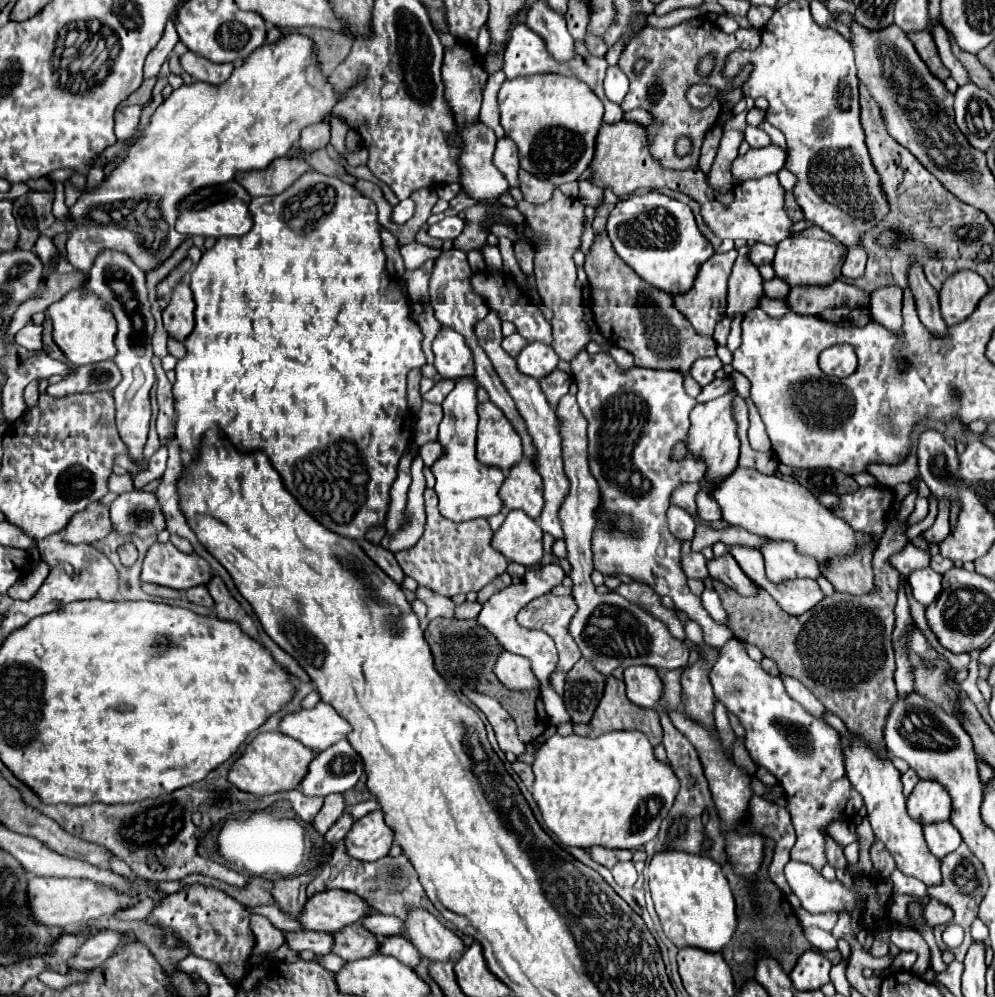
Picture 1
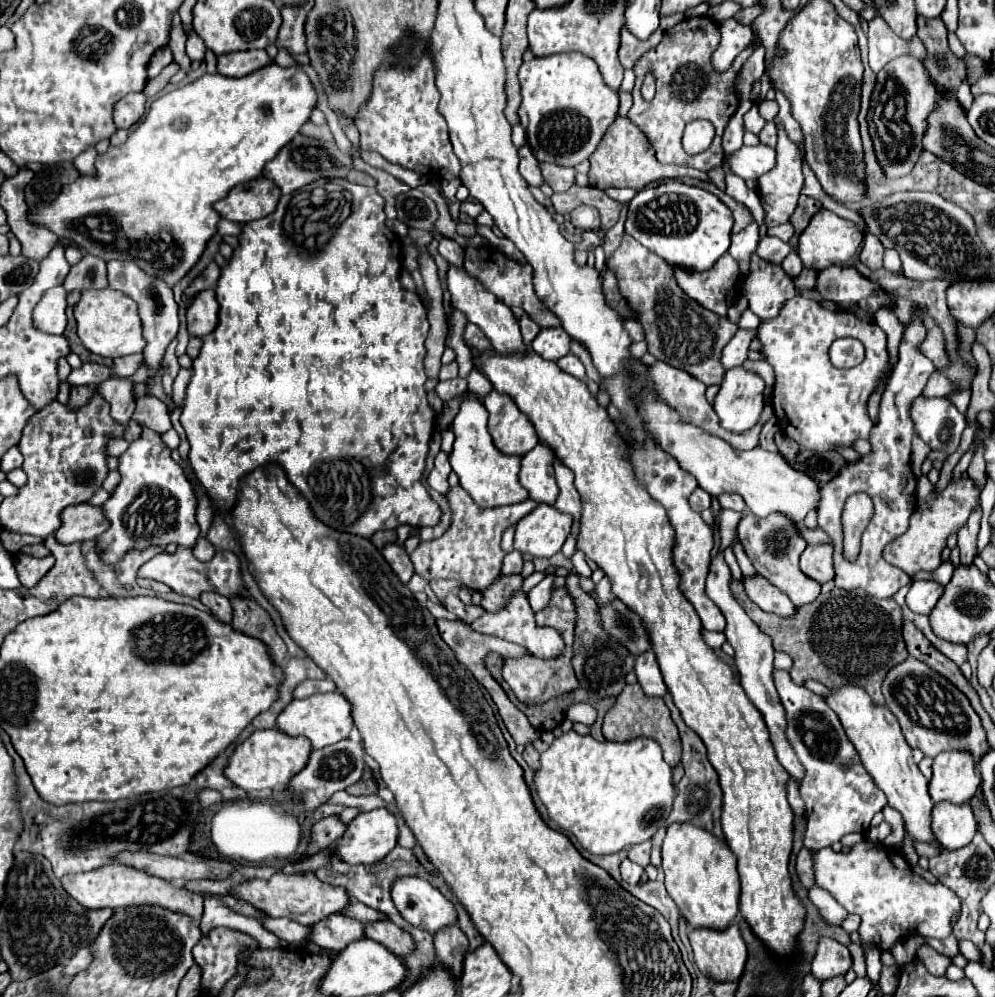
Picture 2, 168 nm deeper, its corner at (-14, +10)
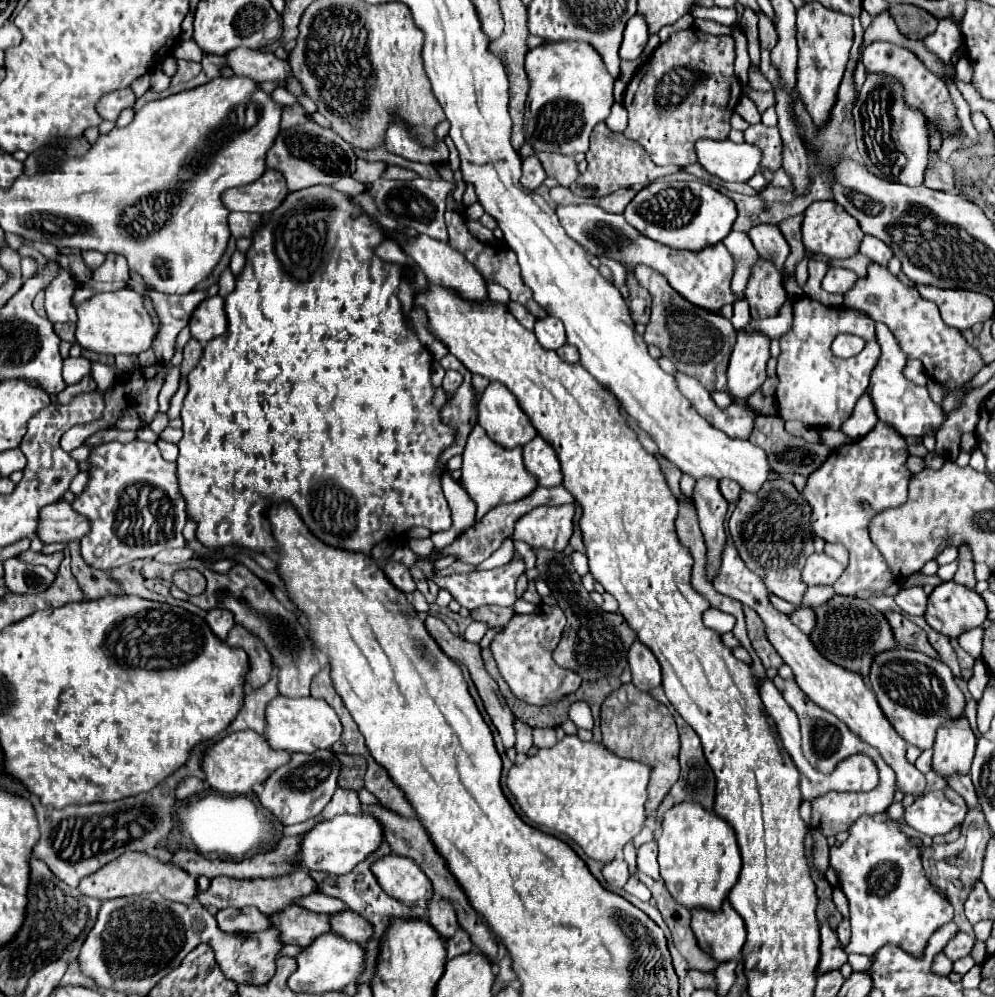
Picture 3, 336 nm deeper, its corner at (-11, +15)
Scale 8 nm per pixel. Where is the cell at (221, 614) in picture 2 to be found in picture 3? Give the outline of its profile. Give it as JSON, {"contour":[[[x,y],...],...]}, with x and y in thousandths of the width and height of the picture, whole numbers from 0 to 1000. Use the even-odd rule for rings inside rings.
{"contour":[[[212,611],[212,613],[208,615],[206,623],[208,623],[208,627],[212,629],[212,633],[216,635],[216,639],[220,639],[222,643],[228,641],[230,631],[236,627],[234,617],[232,617],[230,613],[226,613],[226,611]]]}

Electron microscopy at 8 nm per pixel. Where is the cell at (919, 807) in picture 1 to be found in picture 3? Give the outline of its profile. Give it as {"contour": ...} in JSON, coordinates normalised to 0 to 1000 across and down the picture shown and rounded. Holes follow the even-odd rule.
{"contour":[[[970,717],[950,723],[942,731],[938,747],[938,773],[944,779],[952,779],[956,775],[972,777],[980,757],[980,745],[982,739]]]}

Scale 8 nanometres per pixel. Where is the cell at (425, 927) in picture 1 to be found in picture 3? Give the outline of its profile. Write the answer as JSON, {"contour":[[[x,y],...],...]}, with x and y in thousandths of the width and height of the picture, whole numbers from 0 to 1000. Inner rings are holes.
{"contour":[[[387,858],[373,868],[375,878],[379,880],[385,894],[407,908],[417,908],[435,900],[433,884],[423,876],[417,864],[403,858]]]}

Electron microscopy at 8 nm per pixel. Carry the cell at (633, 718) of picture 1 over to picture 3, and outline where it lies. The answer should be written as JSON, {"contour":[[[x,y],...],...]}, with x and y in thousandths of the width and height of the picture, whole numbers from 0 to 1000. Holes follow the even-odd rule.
{"contour":[[[636,685],[624,687],[616,693],[604,707],[604,735],[606,747],[614,751],[622,759],[634,759],[634,763],[644,763],[654,769],[652,781],[652,803],[650,803],[650,819],[658,819],[664,809],[668,797],[682,781],[682,735],[676,717],[668,707],[658,703],[652,695],[638,691]]]}

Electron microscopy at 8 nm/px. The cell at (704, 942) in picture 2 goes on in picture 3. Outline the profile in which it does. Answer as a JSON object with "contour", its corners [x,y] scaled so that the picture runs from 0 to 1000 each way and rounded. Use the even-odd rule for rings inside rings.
{"contour":[[[727,904],[729,912],[694,914],[694,932],[703,944],[703,950],[721,960],[723,966],[741,962],[749,946],[749,926],[745,918],[735,910],[733,904]]]}

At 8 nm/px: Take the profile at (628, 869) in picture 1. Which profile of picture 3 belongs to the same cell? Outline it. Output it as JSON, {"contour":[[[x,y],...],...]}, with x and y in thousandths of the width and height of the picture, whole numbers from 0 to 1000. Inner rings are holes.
{"contour":[[[622,860],[622,862],[606,868],[606,880],[618,892],[618,890],[626,890],[630,886],[630,882],[634,880],[634,876],[632,876],[630,866]]]}

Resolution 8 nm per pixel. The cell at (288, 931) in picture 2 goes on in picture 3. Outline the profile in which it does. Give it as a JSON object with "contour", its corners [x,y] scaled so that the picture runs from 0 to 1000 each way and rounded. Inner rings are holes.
{"contour":[[[228,910],[228,912],[220,912],[216,916],[220,932],[226,936],[234,936],[234,934],[244,934],[244,936],[252,936],[252,934],[264,934],[270,932],[272,928],[268,928],[268,918],[260,916],[258,912],[238,912],[238,910]]]}

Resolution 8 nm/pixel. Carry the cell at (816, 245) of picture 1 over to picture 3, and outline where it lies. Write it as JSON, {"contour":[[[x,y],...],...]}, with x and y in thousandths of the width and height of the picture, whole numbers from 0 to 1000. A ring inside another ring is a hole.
{"contour":[[[817,202],[809,210],[807,220],[807,246],[815,254],[825,254],[833,260],[851,260],[857,258],[863,252],[863,244],[867,240],[867,232],[863,224],[845,208],[839,206],[839,202]]]}

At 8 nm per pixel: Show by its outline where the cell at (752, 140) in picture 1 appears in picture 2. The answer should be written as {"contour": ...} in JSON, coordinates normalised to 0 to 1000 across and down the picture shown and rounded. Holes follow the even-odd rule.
{"contour":[[[770,122],[770,126],[768,126],[766,132],[764,132],[764,140],[766,140],[766,144],[770,144],[770,146],[780,146],[782,130],[780,130],[780,124],[778,124],[778,122]]]}

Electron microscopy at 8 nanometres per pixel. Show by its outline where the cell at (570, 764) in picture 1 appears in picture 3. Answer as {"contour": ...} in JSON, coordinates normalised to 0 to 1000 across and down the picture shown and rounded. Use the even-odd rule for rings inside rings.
{"contour":[[[568,737],[558,749],[542,751],[526,767],[516,767],[510,789],[536,827],[568,838],[594,862],[612,866],[648,825],[652,777],[650,767],[622,761],[606,745],[586,745],[578,737]]]}

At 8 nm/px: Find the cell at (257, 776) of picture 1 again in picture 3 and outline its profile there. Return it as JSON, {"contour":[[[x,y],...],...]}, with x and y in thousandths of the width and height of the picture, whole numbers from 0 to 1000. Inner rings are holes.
{"contour":[[[238,733],[232,735],[220,743],[216,743],[202,761],[202,771],[206,775],[206,785],[220,793],[220,795],[240,795],[246,797],[254,793],[254,789],[262,787],[280,767],[286,767],[292,761],[292,755],[288,753],[276,753],[268,747],[268,743],[258,737],[256,733]]]}

